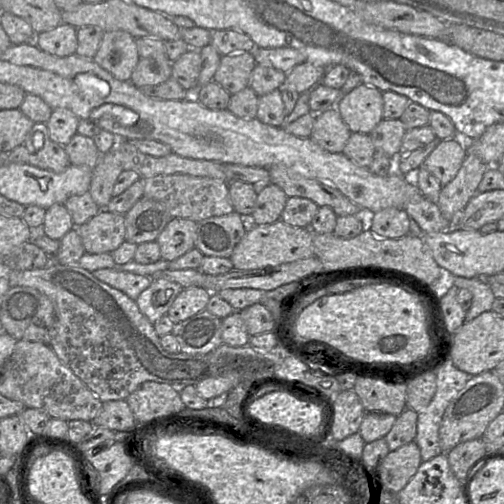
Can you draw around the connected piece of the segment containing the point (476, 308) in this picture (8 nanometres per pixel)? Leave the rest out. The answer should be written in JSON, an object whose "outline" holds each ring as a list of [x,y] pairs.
{"outline":[[[449,277],[452,278],[453,285],[459,289],[465,288],[472,294],[472,304],[466,311],[465,323],[472,321],[484,312],[492,311],[495,296],[490,284],[484,278]]]}

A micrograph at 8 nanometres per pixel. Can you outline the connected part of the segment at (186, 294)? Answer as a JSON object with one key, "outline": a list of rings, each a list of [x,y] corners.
{"outline":[[[186,287],[178,294],[168,310],[174,324],[184,321],[204,310],[212,293],[203,287]]]}

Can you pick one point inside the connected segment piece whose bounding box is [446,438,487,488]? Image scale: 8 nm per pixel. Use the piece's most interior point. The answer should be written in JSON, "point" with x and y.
{"point":[461,458]}

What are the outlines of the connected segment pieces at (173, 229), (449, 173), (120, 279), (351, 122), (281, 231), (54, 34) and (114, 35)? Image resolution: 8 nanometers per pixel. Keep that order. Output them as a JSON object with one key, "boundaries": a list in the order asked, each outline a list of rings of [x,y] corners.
{"boundaries":[[[[172,218],[158,235],[161,259],[171,262],[195,247],[197,223],[185,218]]],[[[453,139],[441,140],[422,164],[440,184],[445,186],[457,175],[467,150]]],[[[116,268],[98,269],[92,272],[99,280],[117,288],[136,301],[139,295],[150,286],[152,279]]],[[[359,85],[342,97],[336,108],[351,133],[370,134],[383,119],[382,92],[373,86]]],[[[278,220],[265,225],[248,224],[248,231],[234,248],[230,260],[233,269],[247,271],[275,267],[312,256],[314,255],[310,228],[293,227]]],[[[61,23],[57,27],[37,33],[34,43],[44,52],[54,56],[66,57],[76,53],[77,28]]],[[[121,30],[105,32],[93,57],[100,67],[121,81],[130,81],[140,58],[136,38]]]]}

